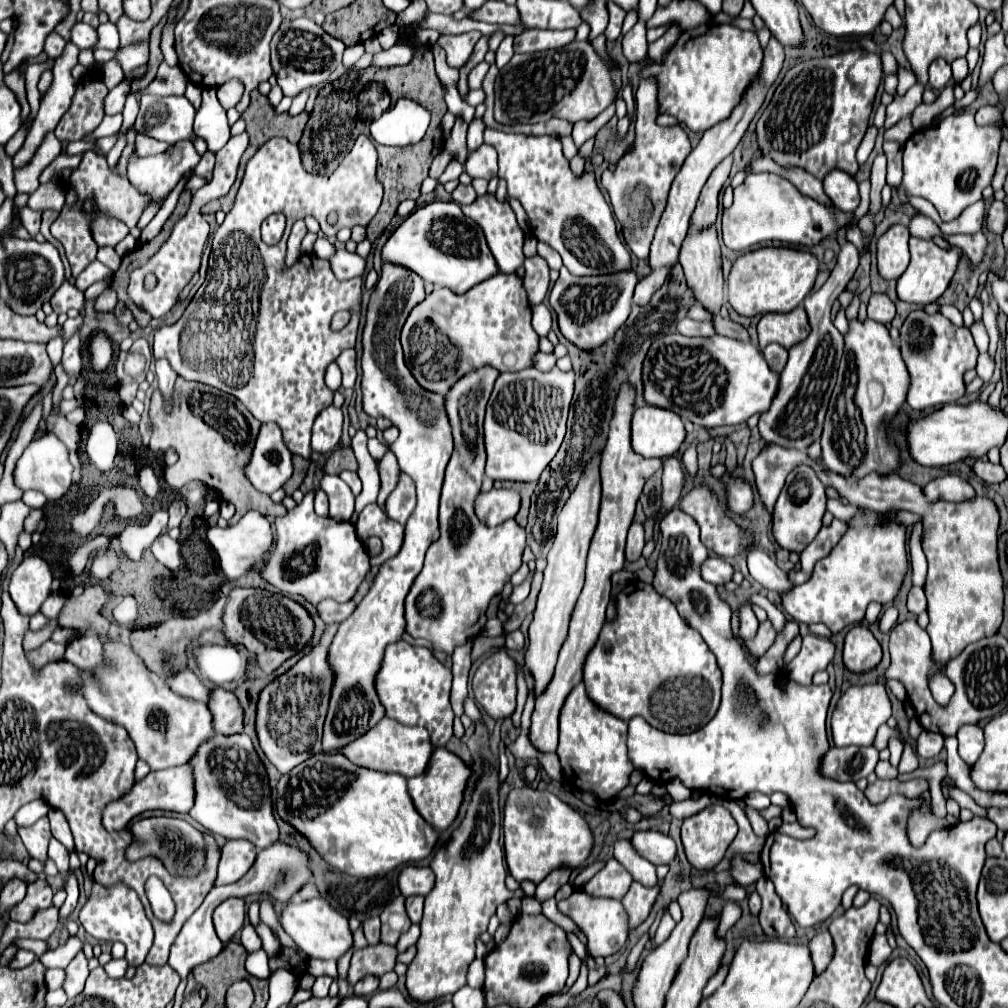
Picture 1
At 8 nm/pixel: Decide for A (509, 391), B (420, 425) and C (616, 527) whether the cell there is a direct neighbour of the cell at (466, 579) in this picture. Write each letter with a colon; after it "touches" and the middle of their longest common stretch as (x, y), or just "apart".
A: touches (483, 425)
B: touches (437, 511)
C: apart

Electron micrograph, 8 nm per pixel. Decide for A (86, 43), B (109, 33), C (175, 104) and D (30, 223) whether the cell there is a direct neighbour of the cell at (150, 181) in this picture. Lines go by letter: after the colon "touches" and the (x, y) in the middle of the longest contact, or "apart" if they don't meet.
A: apart
B: apart
C: touches (192, 143)
D: apart

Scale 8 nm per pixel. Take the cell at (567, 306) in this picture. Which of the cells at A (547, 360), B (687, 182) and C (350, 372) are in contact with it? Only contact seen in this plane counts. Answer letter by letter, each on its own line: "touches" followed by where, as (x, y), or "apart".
A: apart
B: touches (633, 293)
C: apart

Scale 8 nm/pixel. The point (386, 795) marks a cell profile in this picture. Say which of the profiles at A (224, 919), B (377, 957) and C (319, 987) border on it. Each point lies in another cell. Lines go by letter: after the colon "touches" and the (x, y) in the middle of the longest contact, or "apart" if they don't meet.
A: apart
B: apart
C: apart

